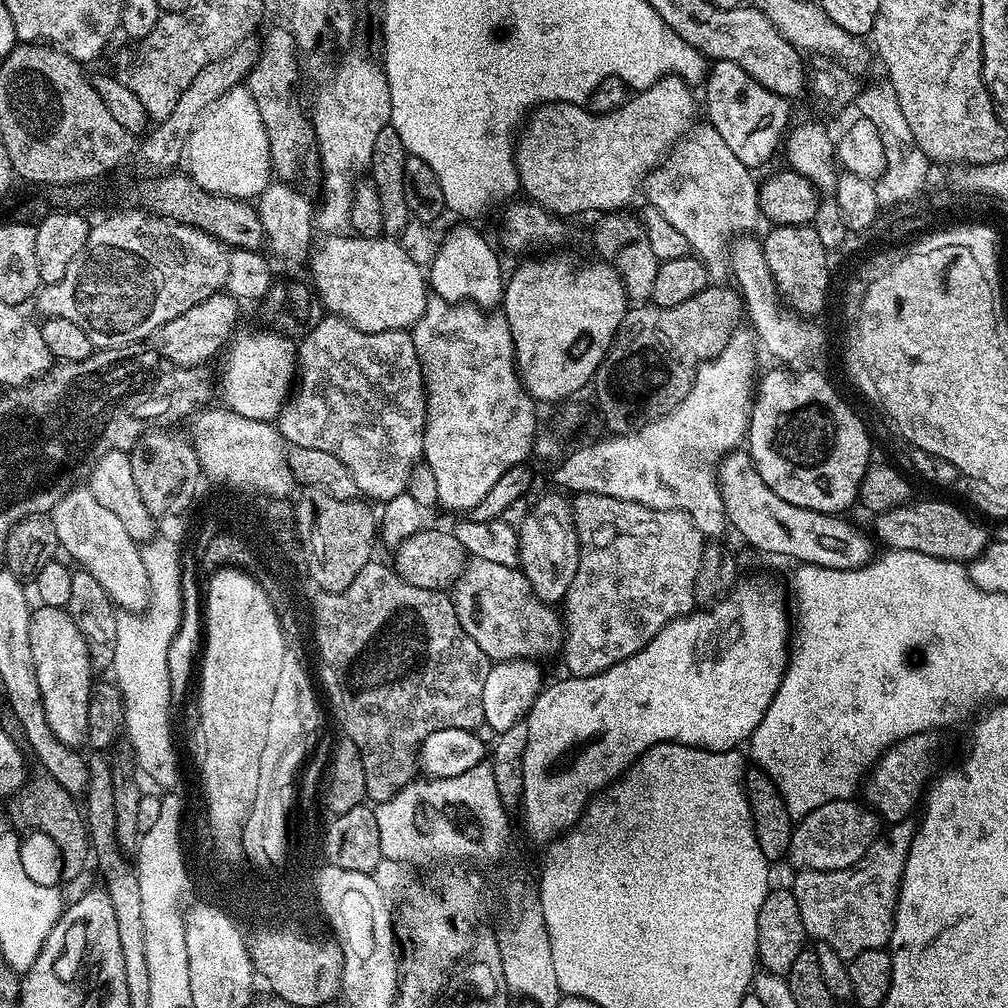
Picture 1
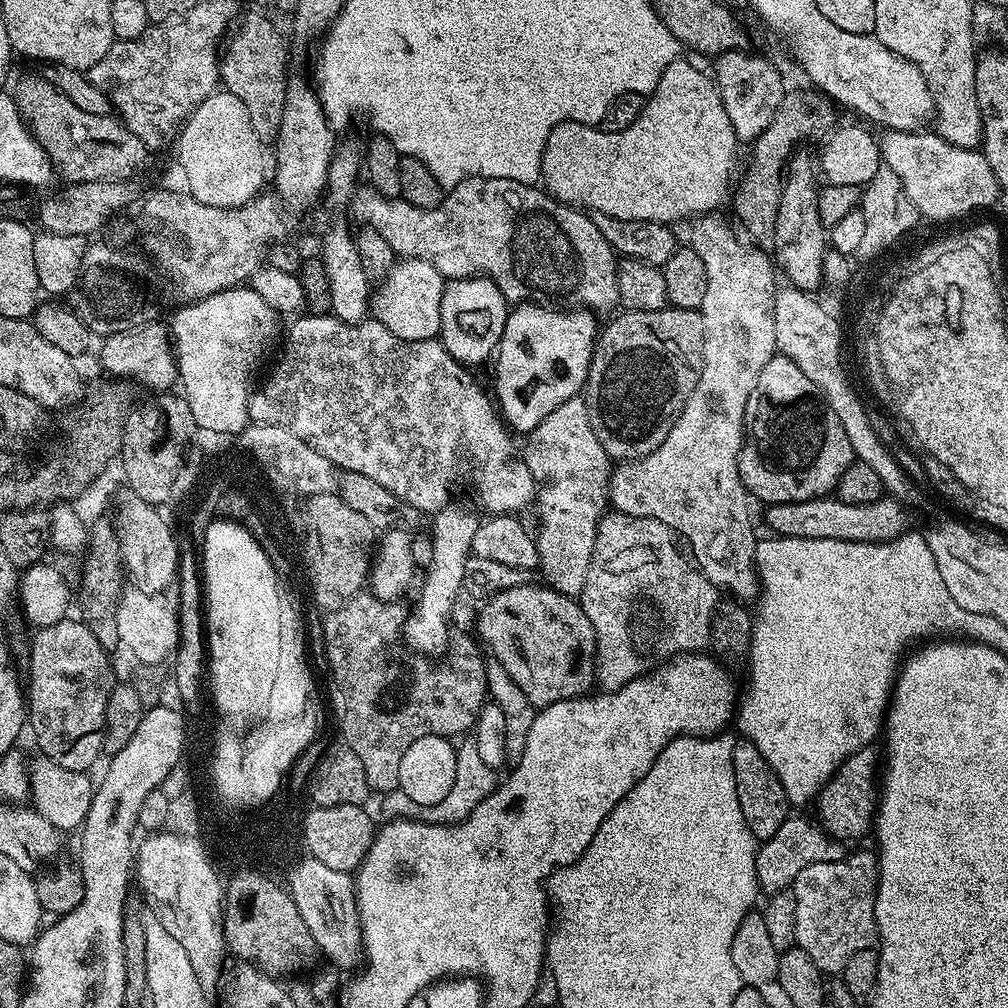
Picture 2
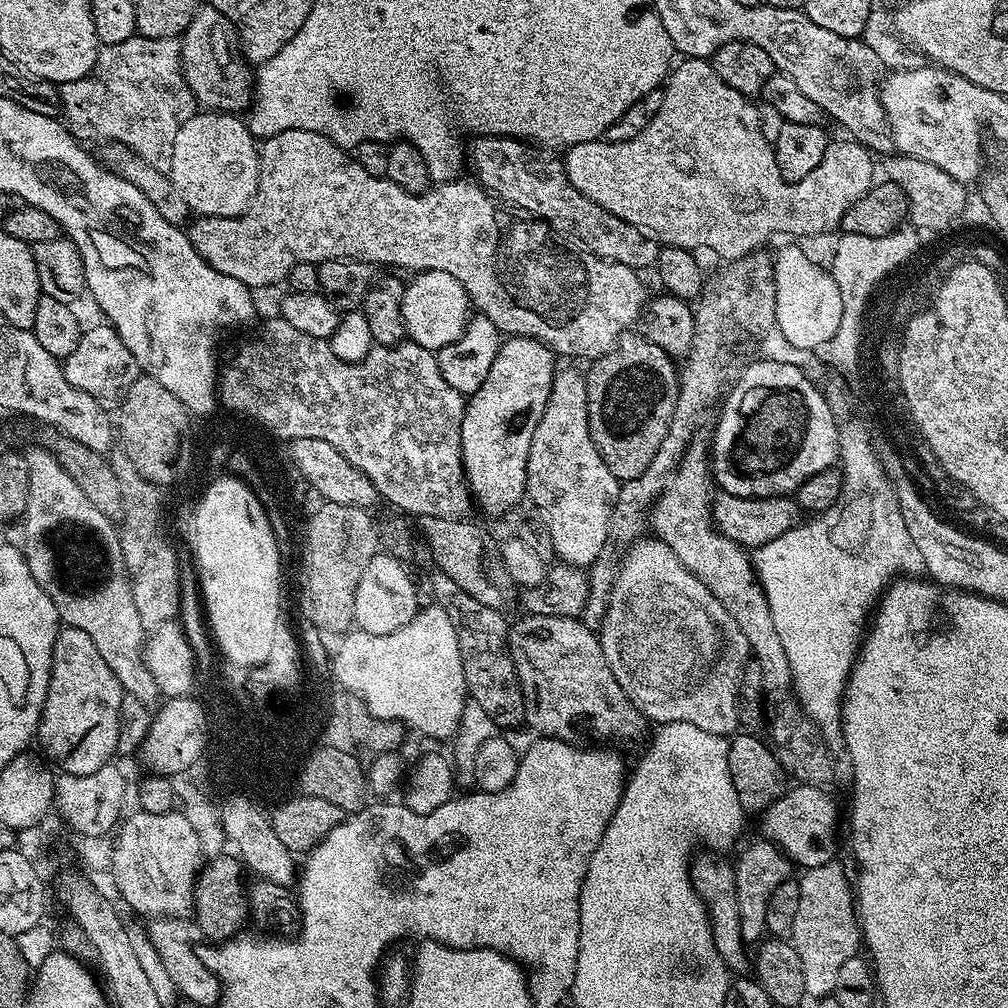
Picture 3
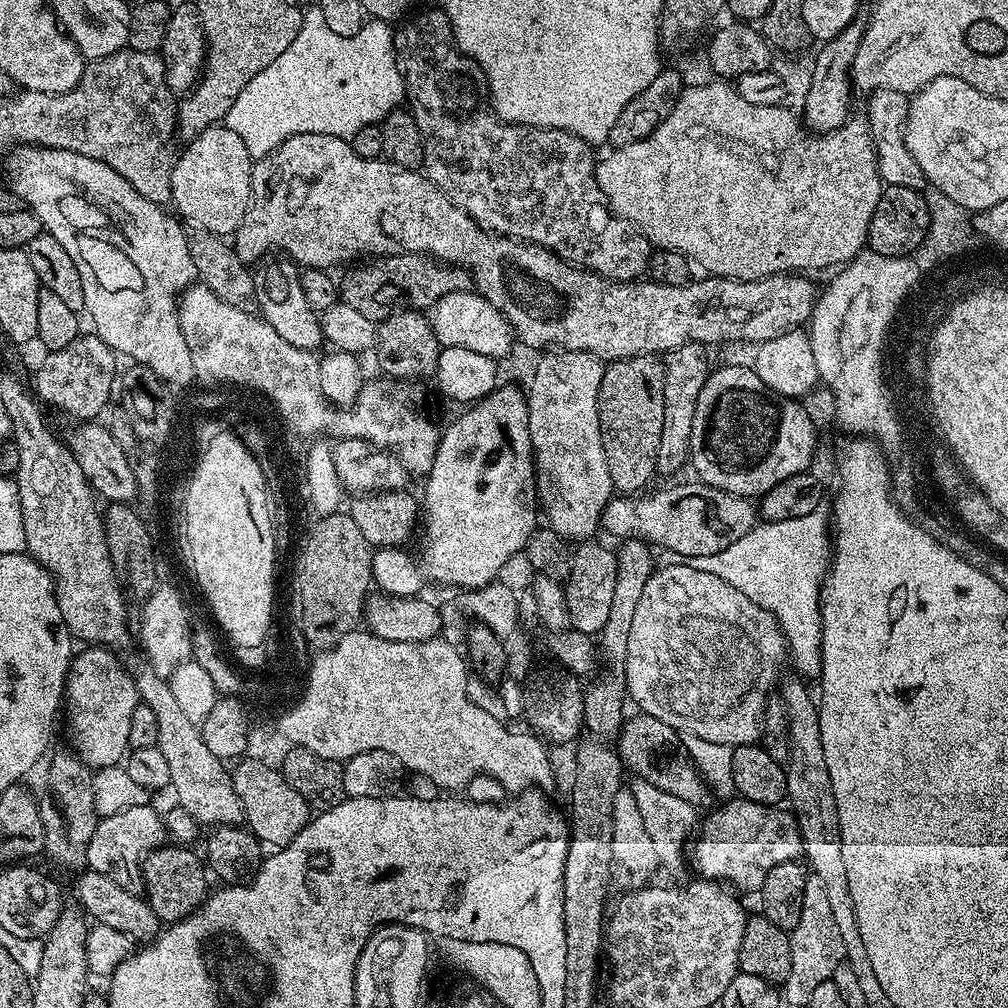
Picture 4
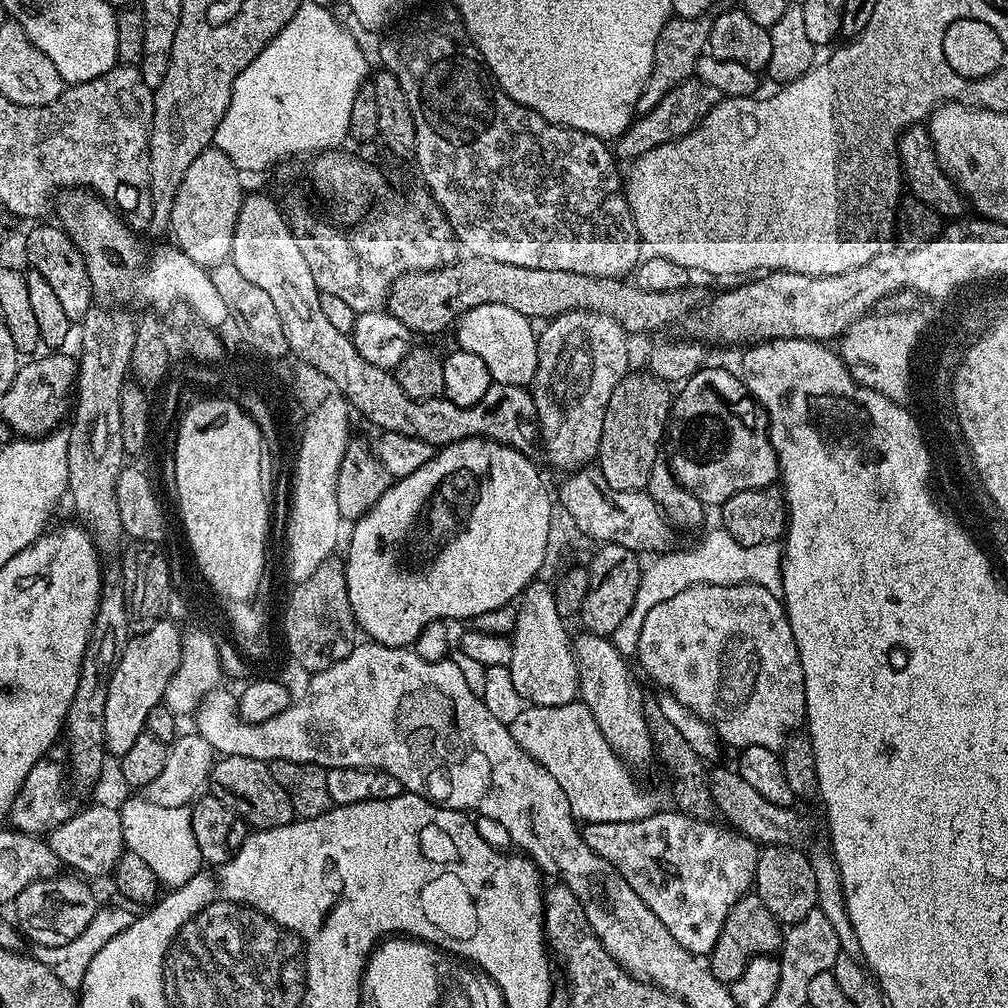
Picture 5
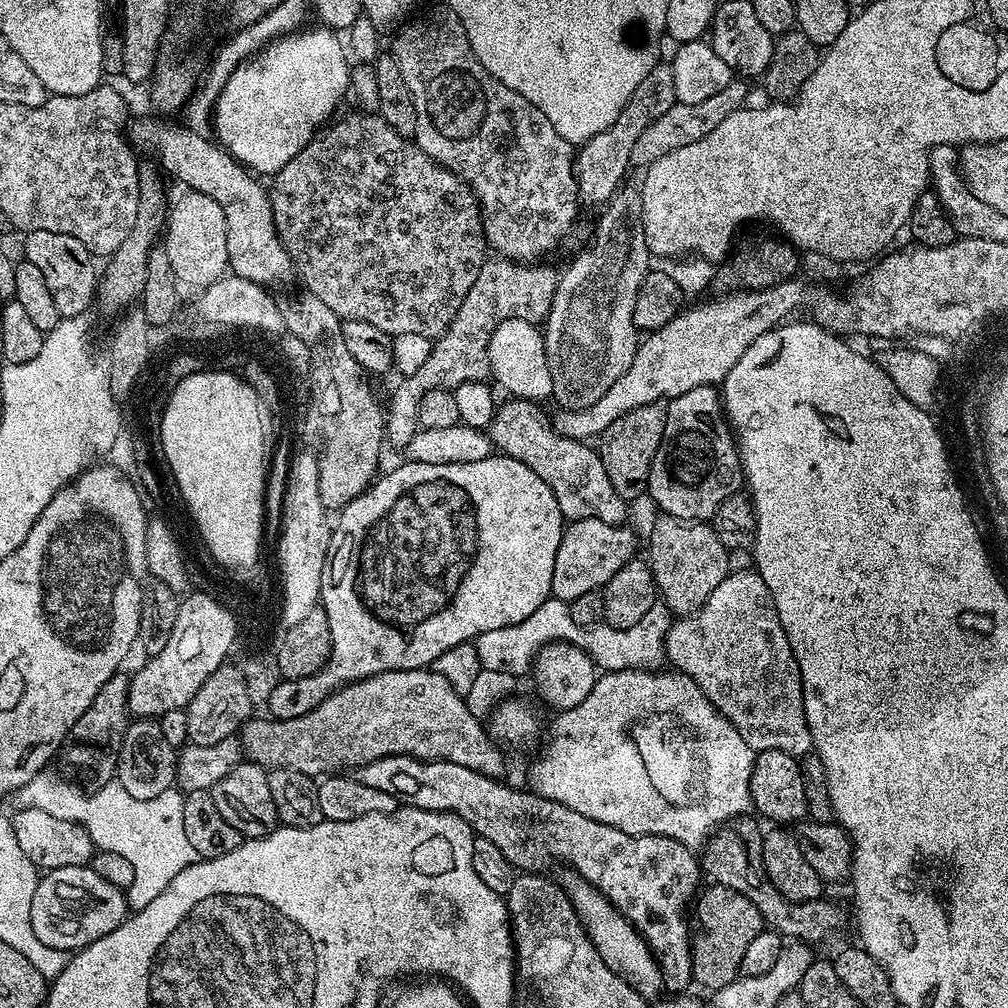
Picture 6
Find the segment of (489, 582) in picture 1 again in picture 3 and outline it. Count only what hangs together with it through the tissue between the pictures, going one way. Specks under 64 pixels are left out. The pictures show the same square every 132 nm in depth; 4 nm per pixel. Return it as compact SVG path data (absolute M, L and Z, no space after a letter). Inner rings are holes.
M524 614L521 620L512 620L508 630L508 649L512 655L512 661L516 667L516 673L520 679L520 689L524 695L524 719L527 727L532 727L536 734L544 738L555 738L558 740L568 740L576 732L575 724L585 724L586 727L592 728L592 732L596 736L609 736L612 740L636 740L644 732L644 724L646 718L638 710L638 706L634 706L634 702L630 702L630 698L626 694L626 690L622 690L622 686L618 686L618 682L614 678L614 674L610 670L610 662L606 662L606 654L602 654L602 646L600 645L599 635L592 631L583 623L580 618L574 616L551 616L550 614Z

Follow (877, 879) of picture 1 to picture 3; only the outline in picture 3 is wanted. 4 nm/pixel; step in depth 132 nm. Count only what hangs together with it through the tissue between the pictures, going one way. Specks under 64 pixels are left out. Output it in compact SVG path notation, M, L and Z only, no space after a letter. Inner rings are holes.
M839 862L814 866L803 875L798 880L798 915L794 917L790 942L798 950L798 958L802 961L807 995L823 998L835 993L838 969L861 951L862 933L854 899L854 884L848 881Z

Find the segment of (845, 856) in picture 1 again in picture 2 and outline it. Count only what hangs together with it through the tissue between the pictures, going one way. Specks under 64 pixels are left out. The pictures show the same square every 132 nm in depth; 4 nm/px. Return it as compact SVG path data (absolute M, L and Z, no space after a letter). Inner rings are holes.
M796 814L789 815L782 826L778 826L778 834L763 841L756 849L756 883L764 894L783 892L798 878L798 874L806 866L814 862L834 862L846 855L845 845L834 840L829 832L824 831L815 819L803 820Z

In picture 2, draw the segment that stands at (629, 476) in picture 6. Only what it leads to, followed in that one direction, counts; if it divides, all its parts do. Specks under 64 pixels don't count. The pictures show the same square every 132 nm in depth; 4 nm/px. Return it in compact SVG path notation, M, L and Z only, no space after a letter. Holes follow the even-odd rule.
M669 306L649 312L627 310L613 315L608 325L603 325L592 350L588 378L584 381L582 395L594 430L594 438L613 461L631 462L658 450L672 428L672 423L686 406L690 394L700 377L700 355L704 349L704 320L695 308Z

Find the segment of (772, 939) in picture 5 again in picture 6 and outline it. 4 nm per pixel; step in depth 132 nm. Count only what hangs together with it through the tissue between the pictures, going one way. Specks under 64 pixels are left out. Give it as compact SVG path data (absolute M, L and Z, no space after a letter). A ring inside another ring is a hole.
M713 883L711 887L705 887L695 897L696 920L694 916L694 935L690 943L692 980L704 988L715 990L730 986L730 982L738 979L746 949L749 948L750 942L754 942L754 938L758 938L760 932L765 931L766 925L762 914L758 914L758 906L754 906L754 902L746 898L746 894L738 894L738 890L730 890L717 883Z

